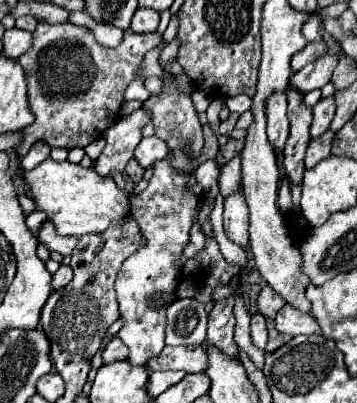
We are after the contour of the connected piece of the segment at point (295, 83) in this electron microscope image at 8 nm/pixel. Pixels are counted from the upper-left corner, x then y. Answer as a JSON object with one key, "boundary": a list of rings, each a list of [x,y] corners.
{"boundary":[[[325,53],[321,59],[317,59],[315,63],[309,63],[305,65],[301,71],[293,73],[291,75],[291,81],[289,81],[289,87],[297,89],[299,93],[309,93],[313,89],[321,89],[323,85],[329,83],[331,79],[331,73],[337,65],[339,57],[337,55],[329,55]]]}

